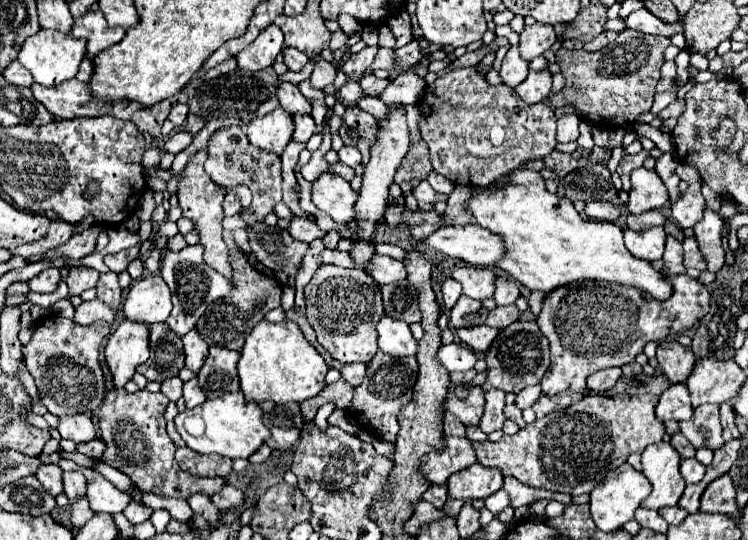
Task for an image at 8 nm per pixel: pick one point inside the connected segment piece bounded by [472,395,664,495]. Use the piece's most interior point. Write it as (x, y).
(570, 451)

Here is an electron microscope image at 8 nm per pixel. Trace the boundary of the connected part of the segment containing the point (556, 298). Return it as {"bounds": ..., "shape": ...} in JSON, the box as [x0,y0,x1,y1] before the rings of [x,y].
{"bounds":[536,273,710,397],"shape":[[[666,273],[664,277],[672,283],[672,295],[664,303],[648,299],[648,295],[636,291],[636,287],[620,287],[618,283],[570,283],[546,295],[542,311],[536,317],[540,331],[550,341],[552,353],[550,371],[542,379],[542,393],[552,397],[564,389],[584,391],[588,375],[606,367],[632,363],[648,341],[660,341],[656,359],[664,375],[668,375],[672,383],[684,383],[696,365],[696,357],[690,347],[662,339],[698,323],[710,309],[710,293],[698,279],[684,273]]]}

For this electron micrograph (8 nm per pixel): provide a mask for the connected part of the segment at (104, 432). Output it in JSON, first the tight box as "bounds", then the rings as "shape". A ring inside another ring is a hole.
{"bounds":[98,389,224,499],"shape":[[[112,389],[98,411],[98,429],[100,437],[104,437],[106,443],[106,451],[100,459],[106,465],[124,471],[138,485],[138,489],[146,493],[188,499],[188,495],[198,491],[206,495],[220,491],[220,487],[224,485],[222,477],[192,477],[178,467],[174,459],[176,445],[166,433],[166,403],[168,399],[164,393],[150,393],[146,389],[138,393],[126,393],[124,389]]]}

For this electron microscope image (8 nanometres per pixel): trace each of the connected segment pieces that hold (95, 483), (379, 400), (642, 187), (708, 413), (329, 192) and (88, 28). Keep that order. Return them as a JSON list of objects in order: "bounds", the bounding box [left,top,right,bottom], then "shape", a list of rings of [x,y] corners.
[{"bounds":[58,459,130,513],"shape":[[[62,459],[58,465],[63,471],[81,471],[86,477],[86,497],[90,501],[92,511],[104,513],[120,513],[128,507],[130,495],[116,489],[110,481],[106,481],[98,471],[79,466],[72,460]]]},{"bounds":[350,351,418,441],"shape":[[[378,351],[366,365],[364,381],[354,391],[350,413],[356,419],[356,423],[374,437],[396,441],[396,433],[398,433],[396,415],[400,407],[412,399],[412,387],[416,383],[416,377],[418,377],[416,357],[400,359],[400,357],[392,357],[392,355]]]},{"bounds":[626,169,668,213],"shape":[[[634,169],[632,171],[632,191],[630,201],[626,205],[628,213],[646,213],[652,209],[660,209],[668,203],[668,191],[656,171],[650,169]]]},{"bounds":[680,403,724,449],"shape":[[[706,403],[696,407],[692,419],[680,423],[680,431],[696,449],[698,447],[718,449],[724,443],[720,419],[718,419],[718,405]]]},{"bounds":[312,173,358,223],"shape":[[[326,173],[312,185],[312,203],[326,211],[336,223],[352,223],[354,203],[358,195],[352,191],[350,183],[346,183],[342,177]]]},{"bounds":[72,11,126,59],"shape":[[[88,11],[88,15],[82,15],[80,19],[74,19],[72,25],[72,35],[74,37],[84,37],[88,41],[86,47],[86,55],[88,59],[92,59],[98,51],[108,49],[112,45],[116,45],[118,41],[122,41],[122,37],[126,35],[124,27],[110,27],[106,23],[106,17],[102,11]]]}]

